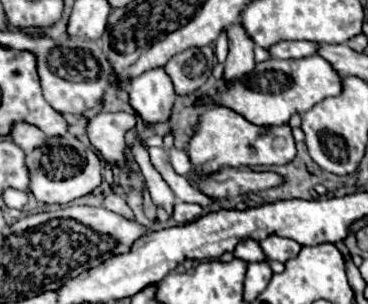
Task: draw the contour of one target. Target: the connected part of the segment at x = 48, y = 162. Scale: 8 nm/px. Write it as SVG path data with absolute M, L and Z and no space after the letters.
M48 138L46 146L26 154L26 166L30 172L30 192L44 204L68 204L88 192L100 182L100 160L94 150L86 148L78 138Z

